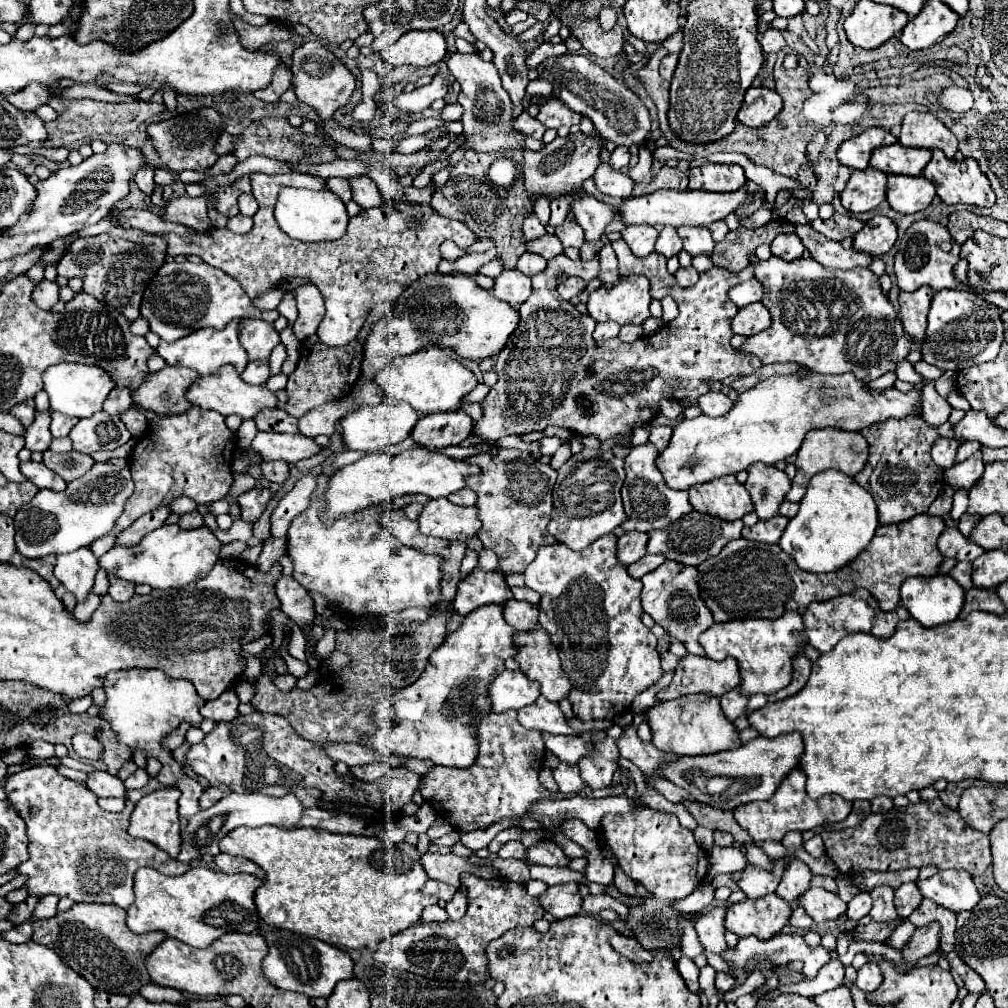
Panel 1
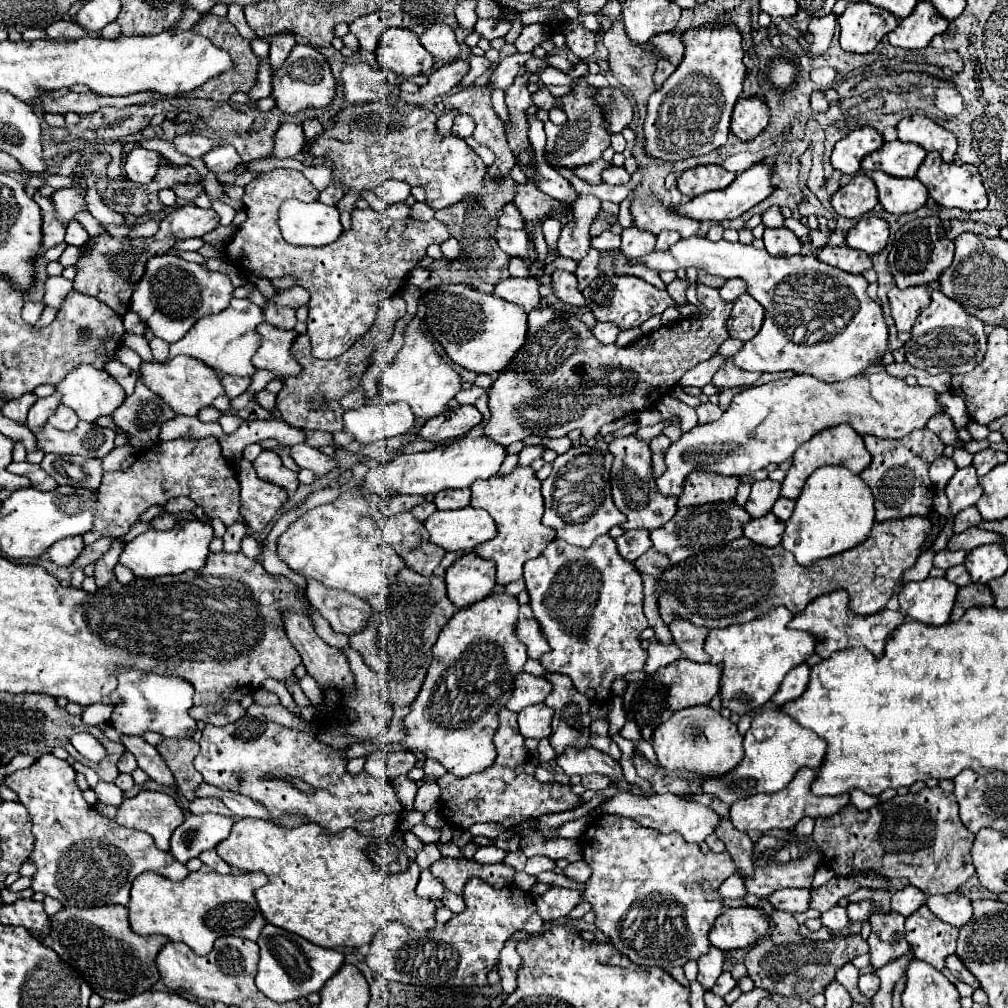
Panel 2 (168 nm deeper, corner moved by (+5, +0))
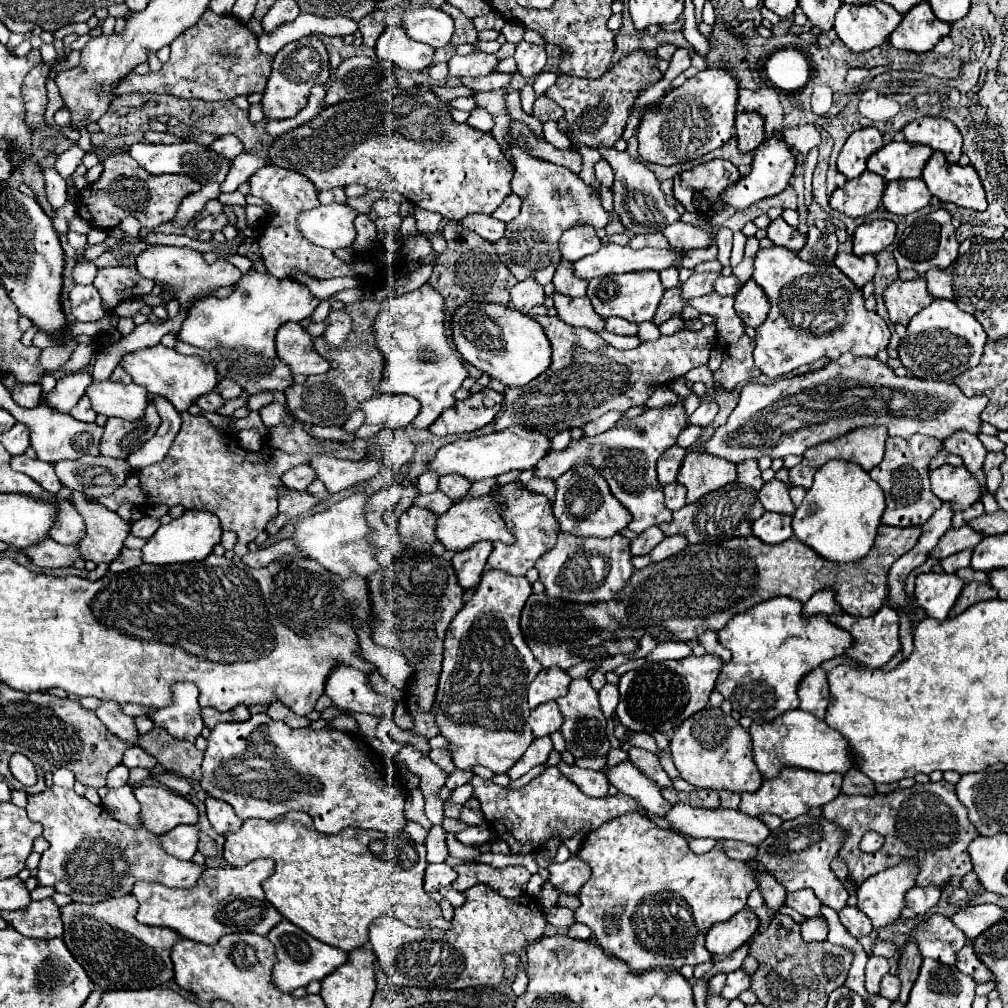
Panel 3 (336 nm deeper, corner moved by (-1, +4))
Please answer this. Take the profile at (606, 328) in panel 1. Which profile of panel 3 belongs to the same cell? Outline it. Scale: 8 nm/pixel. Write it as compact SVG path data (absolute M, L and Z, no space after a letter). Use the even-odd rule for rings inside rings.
M607 318L605 330L607 332L613 332L613 334L627 334L627 336L629 334L637 334L637 326L635 324L629 324L623 318Z

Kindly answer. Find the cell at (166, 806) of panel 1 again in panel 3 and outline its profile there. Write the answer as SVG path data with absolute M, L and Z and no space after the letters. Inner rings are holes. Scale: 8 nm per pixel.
M155 786L135 788L135 798L141 804L139 820L153 834L161 836L179 824L195 824L197 808L183 796Z

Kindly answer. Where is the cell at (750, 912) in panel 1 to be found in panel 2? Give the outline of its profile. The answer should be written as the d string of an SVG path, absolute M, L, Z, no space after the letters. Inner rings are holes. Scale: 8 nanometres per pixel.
M729 908L721 914L713 932L709 932L709 942L723 952L747 948L765 936L767 928L769 916L765 916L759 908Z

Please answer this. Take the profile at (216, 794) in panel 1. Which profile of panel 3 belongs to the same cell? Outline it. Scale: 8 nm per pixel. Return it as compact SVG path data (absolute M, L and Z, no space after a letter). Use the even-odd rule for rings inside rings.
M207 796L205 806L207 806L207 818L219 834L233 832L239 828L239 824L243 824L243 820L233 812L233 808L227 802L221 802L217 798Z

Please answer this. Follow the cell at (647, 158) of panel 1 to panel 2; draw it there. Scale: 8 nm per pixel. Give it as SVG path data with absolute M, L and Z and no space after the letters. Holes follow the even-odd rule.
M609 166L609 168L605 168L601 172L601 180L605 184L625 184L625 182L629 182L629 178L631 176L621 166Z

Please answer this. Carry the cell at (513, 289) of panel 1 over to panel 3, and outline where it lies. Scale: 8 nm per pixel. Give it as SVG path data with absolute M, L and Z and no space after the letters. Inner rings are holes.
M535 278L521 280L511 288L511 306L523 314L527 314L531 308L543 304L543 300L545 300L543 286Z

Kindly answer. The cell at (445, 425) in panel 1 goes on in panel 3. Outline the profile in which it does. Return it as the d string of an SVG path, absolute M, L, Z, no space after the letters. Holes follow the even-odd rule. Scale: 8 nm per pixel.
M491 388L477 392L471 398L457 402L453 408L447 408L431 424L429 432L437 436L445 436L445 434L463 434L463 432L473 432L477 428L483 428L495 418L495 414L501 408L501 402L503 402L503 396L493 392ZM485 398L495 400L495 406L485 406L483 404Z

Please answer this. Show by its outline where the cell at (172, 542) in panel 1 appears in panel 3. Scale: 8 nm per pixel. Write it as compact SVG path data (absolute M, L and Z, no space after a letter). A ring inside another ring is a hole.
M187 510L181 518L175 518L169 524L161 526L147 540L147 544L141 548L143 562L159 566L175 562L199 562L211 554L213 546L219 544L219 538L221 538L221 528L219 528L219 518L215 514L203 510Z

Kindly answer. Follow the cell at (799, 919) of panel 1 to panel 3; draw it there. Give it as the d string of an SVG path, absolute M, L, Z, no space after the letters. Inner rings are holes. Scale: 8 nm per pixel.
M819 914L811 920L803 918L801 922L801 936L805 942L813 942L813 940L825 940L827 938L827 922L825 918Z

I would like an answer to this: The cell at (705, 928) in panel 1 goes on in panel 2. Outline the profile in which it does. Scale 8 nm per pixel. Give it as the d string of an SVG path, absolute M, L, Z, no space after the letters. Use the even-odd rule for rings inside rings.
M711 948L709 950L709 956L703 956L699 964L699 976L697 980L701 982L703 990L709 992L715 984L715 980L719 978L719 974L723 972L723 952L717 950L717 948Z

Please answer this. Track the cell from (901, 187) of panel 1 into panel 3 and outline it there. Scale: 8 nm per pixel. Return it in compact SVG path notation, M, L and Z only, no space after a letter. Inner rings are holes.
M921 178L887 182L883 204L893 214L911 214L931 202L931 192Z

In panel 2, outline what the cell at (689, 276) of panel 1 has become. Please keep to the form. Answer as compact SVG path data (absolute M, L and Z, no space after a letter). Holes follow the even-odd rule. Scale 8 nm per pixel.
M673 280L669 286L667 286L667 292L669 292L669 296L673 298L673 302L675 302L675 306L685 306L687 304L687 300L685 300L685 290L687 290L687 282L683 282L683 280Z

